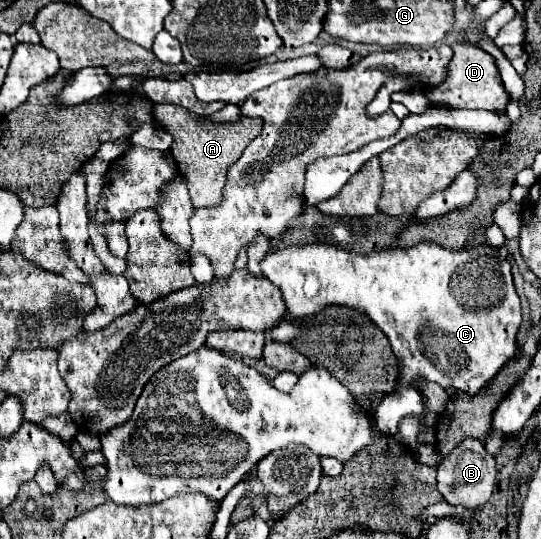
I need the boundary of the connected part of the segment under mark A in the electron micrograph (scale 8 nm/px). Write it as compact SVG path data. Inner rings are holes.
M173 103L155 105L153 115L155 121L163 125L165 131L169 131L173 137L171 153L175 157L181 177L185 177L187 181L193 207L197 209L197 207L219 205L223 197L227 169L241 157L247 143L261 133L263 121L241 115L241 121L235 121L233 125L213 125L213 121L201 121L201 117L197 117L195 113L185 111L181 105L173 105Z

